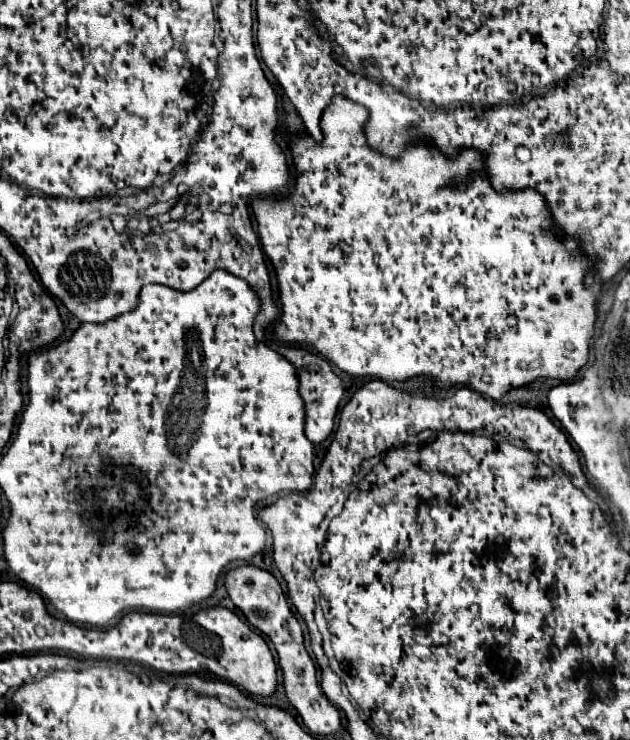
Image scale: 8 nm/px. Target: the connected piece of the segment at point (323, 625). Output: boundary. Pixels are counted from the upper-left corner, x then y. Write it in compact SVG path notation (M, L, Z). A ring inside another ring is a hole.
M320 595L319 597L316 597L314 617L315 622L318 626L318 630L320 631L323 637L322 646L332 646L332 635L330 635L330 631L328 631L328 623L326 623L326 619L324 619L324 611L322 611L322 605L320 605Z

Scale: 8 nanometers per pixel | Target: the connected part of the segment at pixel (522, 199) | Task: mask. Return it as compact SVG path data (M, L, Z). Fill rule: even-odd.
M334 97L332 105L328 109L324 109L324 117L320 121L324 139L322 141L314 141L308 133L298 133L292 135L288 147L292 151L292 159L294 159L294 167L296 167L296 181L292 187L292 193L288 197L258 197L252 203L252 211L256 215L258 221L258 235L260 235L260 243L264 253L270 257L276 279L278 279L278 293L280 293L280 323L274 325L274 337L278 341L284 343L306 343L310 347L314 347L316 351L320 351L324 357L328 357L340 371L350 373L350 375L358 375L358 377L380 377L380 379L388 379L388 381L406 381L412 377L430 377L436 389L450 389L456 385L466 385L470 389L476 389L492 399L502 399L504 393L508 393L510 389L518 389L524 387L528 383L532 383L538 377L550 377L550 379L560 379L560 381L570 381L578 375L578 371L588 363L588 341L594 335L594 323L598 317L598 297L602 291L602 281L598 277L594 277L592 285L586 287L586 275L594 273L594 259L590 259L582 249L580 249L580 239L578 237L566 237L560 227L552 221L550 215L550 207L544 199L542 193L538 193L536 189L508 189L508 191L496 191L490 185L490 179L484 171L484 157L480 157L480 153L476 153L476 149L464 149L464 153L460 153L460 157L456 157L456 161L448 161L448 157L444 157L440 153L440 149L432 149L432 145L412 145L412 149L404 149L400 153L400 157L396 157L396 161L392 161L392 157L382 157L380 153L376 153L374 149L368 149L368 141L364 137L364 121L368 121L368 111L362 105L356 105L354 101L348 101L346 97ZM474 173L474 181L468 181L462 189L454 187L452 179L456 179L456 175L460 175L462 179L470 177Z

